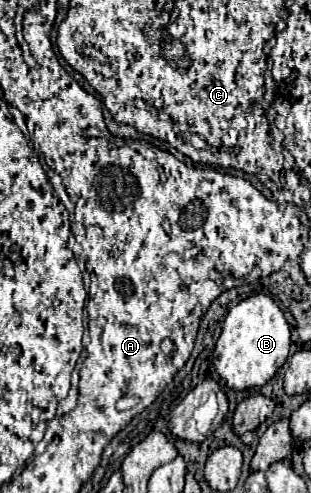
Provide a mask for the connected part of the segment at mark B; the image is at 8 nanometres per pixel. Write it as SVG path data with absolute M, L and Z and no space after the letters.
M252 295L232 307L222 323L222 333L214 349L218 375L234 389L262 387L284 365L290 349L290 325L282 309L268 295Z

